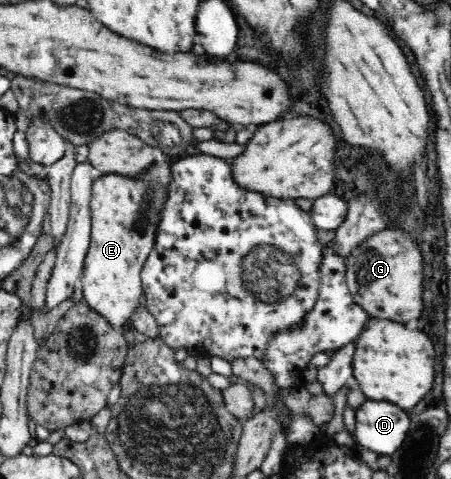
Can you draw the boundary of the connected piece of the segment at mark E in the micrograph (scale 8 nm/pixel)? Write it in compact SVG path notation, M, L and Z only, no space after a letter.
M153 163L151 169L143 174L141 179L128 179L117 174L107 174L95 181L90 202L91 236L90 247L84 261L83 271L79 277L82 284L84 302L111 326L126 328L130 325L130 318L138 309L139 297L143 293L140 271L154 249L159 213L167 200L168 186L171 182L171 163L160 167Z

